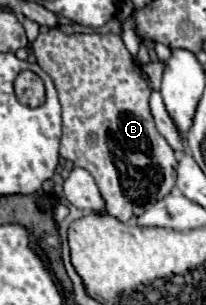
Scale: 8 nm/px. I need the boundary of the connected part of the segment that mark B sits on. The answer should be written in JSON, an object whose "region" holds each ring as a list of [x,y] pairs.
{"region":[[[50,28],[30,44],[34,56],[56,84],[62,104],[64,134],[60,156],[92,174],[106,204],[106,212],[130,222],[144,208],[172,192],[176,156],[156,130],[148,108],[150,86],[134,66],[118,34],[64,34]]]}

